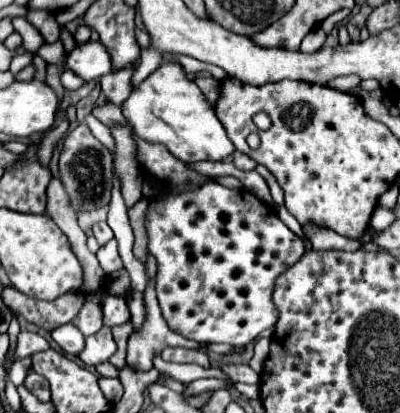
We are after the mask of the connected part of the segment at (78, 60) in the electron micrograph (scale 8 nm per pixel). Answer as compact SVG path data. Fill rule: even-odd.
M100 42L78 44L66 58L66 68L80 76L84 82L96 80L110 72L110 56Z

